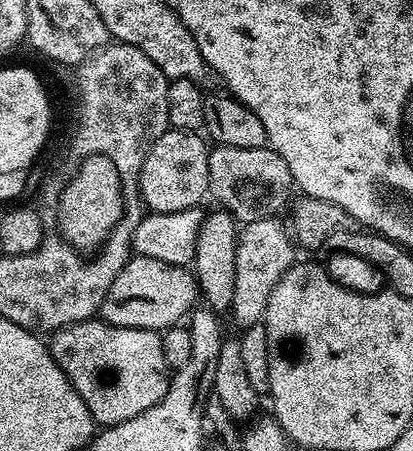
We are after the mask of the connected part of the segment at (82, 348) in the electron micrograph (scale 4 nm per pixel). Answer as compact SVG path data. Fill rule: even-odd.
M98 318L61 328L49 340L51 357L61 366L73 390L81 394L81 402L89 406L89 414L99 426L129 422L129 418L137 418L149 406L163 401L169 369L162 346L160 333L113 326Z

